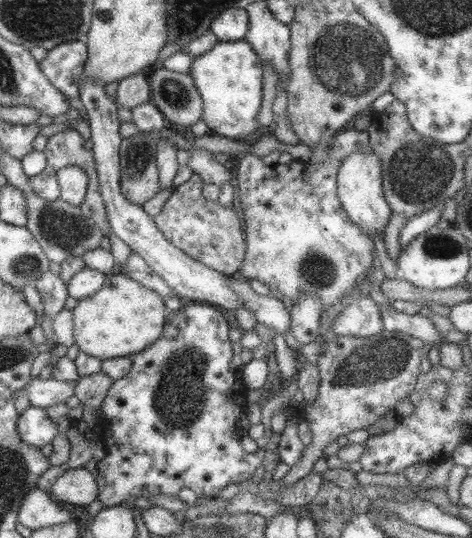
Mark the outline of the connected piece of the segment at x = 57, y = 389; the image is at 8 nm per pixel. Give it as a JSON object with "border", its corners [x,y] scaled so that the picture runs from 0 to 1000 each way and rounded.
{"border":[[[74,701],[64,704],[49,721],[64,755],[95,760],[100,755],[114,755],[125,747],[136,749],[146,736],[157,732],[161,712],[165,706],[140,710],[140,706],[119,706],[110,701],[95,706]]]}

